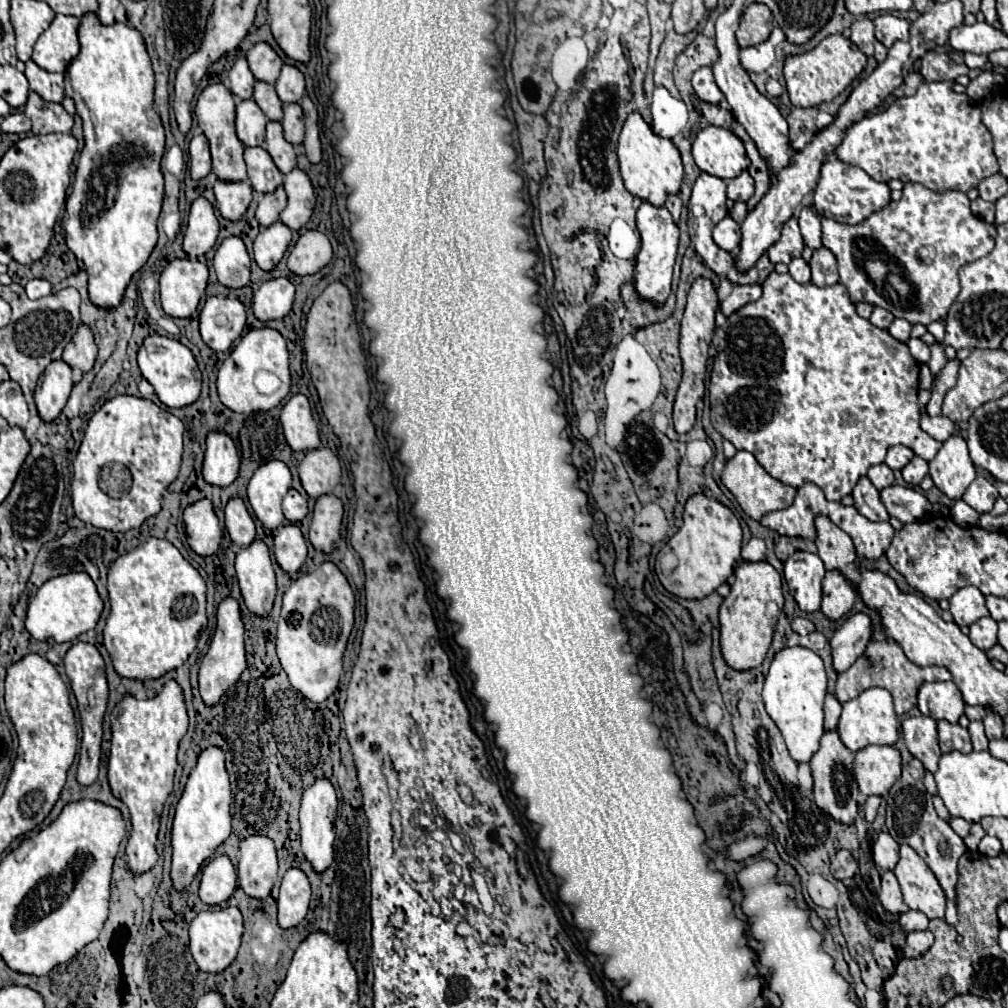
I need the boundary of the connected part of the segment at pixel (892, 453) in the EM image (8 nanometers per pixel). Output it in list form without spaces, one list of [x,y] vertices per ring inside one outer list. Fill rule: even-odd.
[[[896,445],[896,447],[888,449],[888,453],[886,453],[886,465],[890,469],[902,469],[912,457],[914,457],[914,451],[910,451],[904,445]]]

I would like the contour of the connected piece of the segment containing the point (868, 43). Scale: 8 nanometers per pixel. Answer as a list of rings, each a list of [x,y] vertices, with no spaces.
[[[864,17],[864,19],[856,19],[850,27],[850,39],[862,49],[864,55],[872,55],[874,53],[874,21]]]

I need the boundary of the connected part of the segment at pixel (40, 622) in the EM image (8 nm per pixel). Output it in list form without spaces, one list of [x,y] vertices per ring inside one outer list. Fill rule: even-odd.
[[[88,573],[58,575],[58,577],[48,579],[30,601],[26,629],[38,641],[54,641],[54,643],[72,641],[80,633],[86,633],[96,627],[98,617],[102,613],[102,605],[104,603]]]

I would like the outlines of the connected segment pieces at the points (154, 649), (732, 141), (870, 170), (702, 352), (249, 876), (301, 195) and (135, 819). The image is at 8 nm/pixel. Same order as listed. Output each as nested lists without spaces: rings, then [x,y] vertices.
[[[152,537],[136,549],[120,555],[108,569],[108,593],[110,615],[104,627],[104,645],[118,675],[142,681],[156,679],[180,667],[196,649],[198,633],[206,625],[206,583],[170,541]]]
[[[708,125],[696,135],[692,155],[704,173],[720,179],[734,179],[750,167],[744,143],[730,129],[714,125]]]
[[[952,81],[922,83],[918,87],[918,93],[896,99],[886,111],[878,115],[866,115],[862,121],[854,123],[846,131],[844,141],[836,147],[836,155],[844,163],[862,167],[874,181],[882,183],[888,183],[890,179],[900,179],[902,183],[918,181],[920,185],[932,191],[956,189],[968,193],[980,183],[980,179],[998,173],[998,161],[996,155],[992,153],[992,135],[982,123],[980,107],[966,93],[956,93],[952,89]]]
[[[696,279],[688,291],[688,303],[684,309],[684,317],[680,323],[680,357],[684,363],[682,381],[676,393],[674,401],[674,429],[676,433],[688,433],[694,427],[696,421],[696,403],[704,395],[704,371],[706,371],[706,359],[708,359],[708,345],[714,335],[714,315],[718,311],[718,297],[712,281],[708,279]]]
[[[248,835],[240,841],[238,879],[240,887],[250,895],[264,899],[270,895],[278,873],[276,847],[270,837]]]
[[[298,167],[286,173],[284,187],[288,193],[288,203],[286,209],[280,213],[280,221],[284,221],[292,231],[298,231],[302,225],[308,223],[314,211],[316,205],[314,187],[310,183],[310,177]]]
[[[170,679],[152,699],[136,699],[134,695],[124,695],[124,699],[116,703],[110,715],[110,723],[112,723],[112,749],[108,763],[108,783],[112,787],[114,797],[124,801],[130,809],[130,821],[134,831],[130,833],[126,845],[128,867],[134,873],[144,873],[150,871],[158,861],[154,845],[162,805],[172,791],[178,743],[188,729],[188,715],[182,687],[174,679]]]

